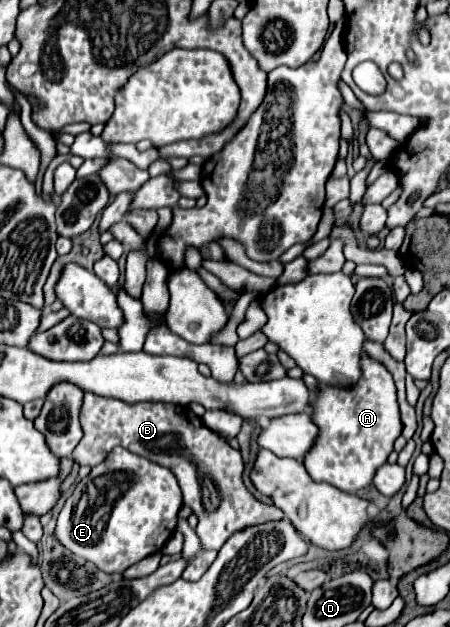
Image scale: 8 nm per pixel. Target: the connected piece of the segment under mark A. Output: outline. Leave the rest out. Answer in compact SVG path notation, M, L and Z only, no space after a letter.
M365 352L365 356L361 356L361 380L357 380L353 388L319 384L319 392L315 398L311 398L309 408L311 420L321 432L317 444L313 444L309 454L303 458L309 476L315 482L329 482L335 488L351 494L367 488L375 470L387 462L393 442L403 430L395 384L387 368L369 358Z

